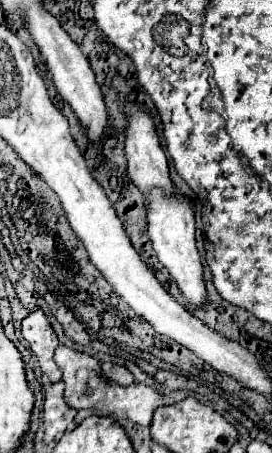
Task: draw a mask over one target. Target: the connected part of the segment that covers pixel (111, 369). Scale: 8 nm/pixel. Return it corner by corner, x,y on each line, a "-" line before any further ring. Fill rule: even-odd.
102,363
102,373
104,373
104,377
108,377
110,381
114,381
118,385
132,385
134,383
132,373
118,363

